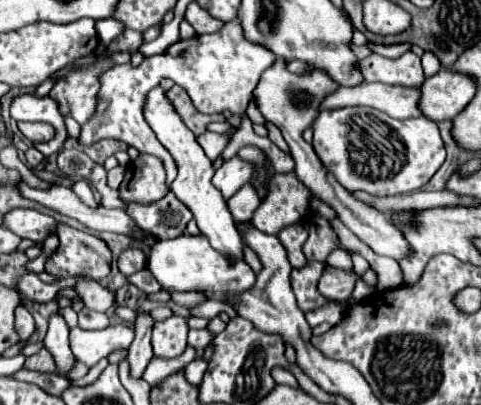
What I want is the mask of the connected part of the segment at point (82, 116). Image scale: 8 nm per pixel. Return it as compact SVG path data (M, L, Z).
M99 62L55 82L49 96L57 102L61 116L71 116L79 124L85 124L91 118L99 90L99 72L105 72L107 68L111 68L111 62Z

